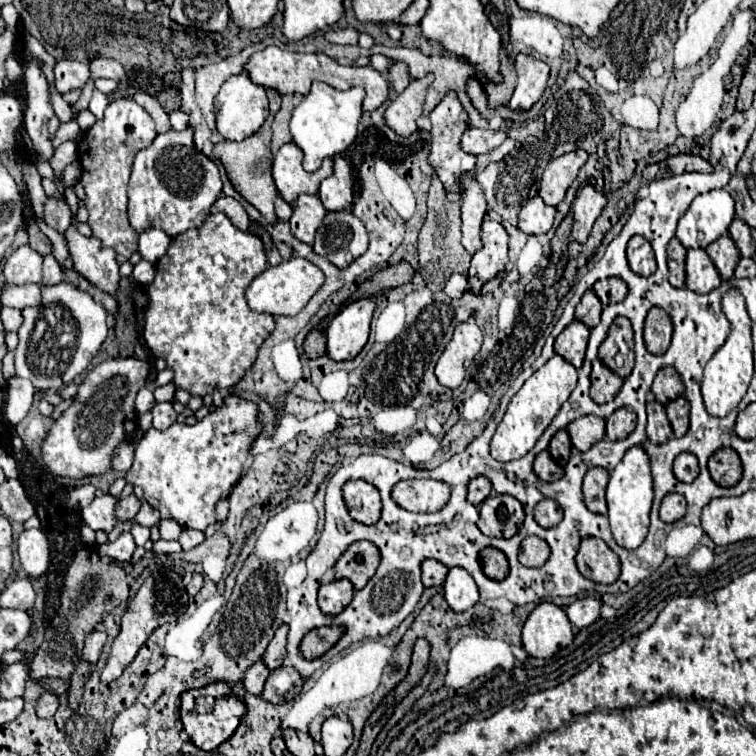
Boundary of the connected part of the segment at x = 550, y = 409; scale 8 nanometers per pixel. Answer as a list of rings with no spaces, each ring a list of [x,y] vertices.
[[[558,354],[554,358],[550,358],[540,370],[536,370],[524,382],[524,386],[518,390],[518,394],[510,400],[504,418],[502,418],[500,426],[496,428],[494,438],[490,442],[492,458],[498,462],[512,462],[512,460],[518,460],[524,454],[528,454],[534,448],[536,440],[542,436],[542,432],[550,426],[550,422],[554,420],[560,406],[568,400],[568,396],[576,388],[576,382],[578,382],[576,368],[570,362],[566,362],[564,358],[560,358]]]

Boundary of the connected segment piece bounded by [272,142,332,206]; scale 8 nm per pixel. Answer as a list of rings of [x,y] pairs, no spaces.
[[[290,142],[284,144],[274,156],[274,182],[280,196],[292,206],[300,194],[318,194],[320,182],[332,176],[332,158],[326,158],[316,172],[306,172],[302,168],[302,150]]]

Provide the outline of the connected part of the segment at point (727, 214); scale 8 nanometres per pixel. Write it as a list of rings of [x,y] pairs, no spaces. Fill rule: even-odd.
[[[710,190],[692,200],[678,222],[676,238],[686,248],[706,248],[728,232],[734,220],[734,202],[726,190]]]

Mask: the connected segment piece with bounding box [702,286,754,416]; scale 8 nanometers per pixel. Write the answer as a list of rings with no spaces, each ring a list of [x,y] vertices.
[[[730,286],[724,292],[722,298],[722,310],[730,322],[730,336],[726,338],[724,346],[712,356],[712,360],[706,364],[704,368],[704,378],[702,378],[702,396],[704,396],[704,404],[706,410],[714,416],[726,416],[730,410],[734,410],[738,406],[738,402],[744,398],[750,378],[754,374],[752,368],[752,332],[750,332],[750,318],[744,306],[744,296],[740,294],[740,290],[736,290],[736,286]]]

